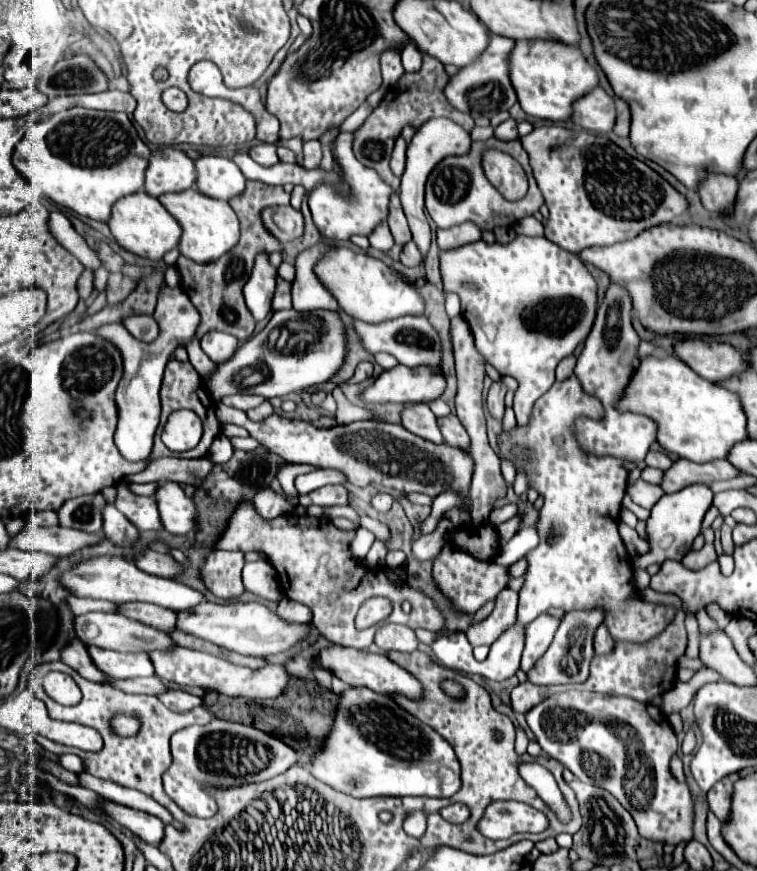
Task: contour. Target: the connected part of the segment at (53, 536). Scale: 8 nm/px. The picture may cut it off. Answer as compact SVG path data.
M27 526L21 534L13 536L11 546L19 550L43 550L55 556L73 556L83 548L99 544L103 538L105 538L103 534L81 532L63 526L53 526L53 528Z

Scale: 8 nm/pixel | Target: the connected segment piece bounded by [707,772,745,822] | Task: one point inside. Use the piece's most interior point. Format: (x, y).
(719, 796)

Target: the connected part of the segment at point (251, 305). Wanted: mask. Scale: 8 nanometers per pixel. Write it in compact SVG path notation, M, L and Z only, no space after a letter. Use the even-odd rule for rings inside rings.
M267 254L257 256L251 278L243 288L247 308L253 314L255 322L261 322L271 312L271 300L273 300L275 292L275 278L277 278L277 270L269 264Z

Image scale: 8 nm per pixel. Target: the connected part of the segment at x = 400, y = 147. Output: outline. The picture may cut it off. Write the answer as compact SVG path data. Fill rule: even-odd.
M399 136L397 142L395 142L393 158L391 158L391 170L393 170L397 176L401 176L403 170L405 170L405 146L407 146L407 142L403 140L403 136Z

